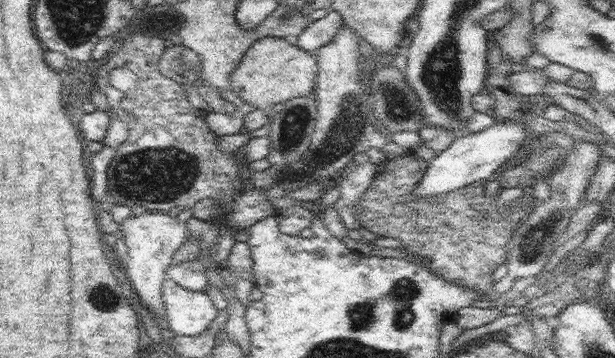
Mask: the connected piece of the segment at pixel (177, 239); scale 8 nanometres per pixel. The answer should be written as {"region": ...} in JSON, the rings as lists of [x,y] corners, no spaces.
{"region":[[[147,211],[141,215],[130,214],[123,220],[120,235],[127,246],[127,267],[124,269],[128,281],[137,290],[141,303],[165,322],[165,305],[163,304],[162,285],[164,274],[172,266],[173,255],[177,249],[187,241],[193,239],[187,225],[180,223],[177,217],[172,217],[165,212]]]}

